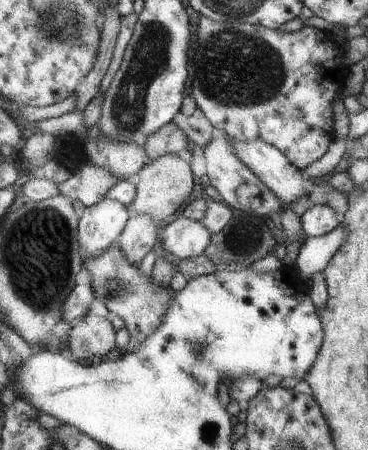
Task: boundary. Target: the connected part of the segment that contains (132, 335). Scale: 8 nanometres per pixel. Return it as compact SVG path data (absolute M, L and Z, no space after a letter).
M114 243L96 258L83 258L82 265L90 275L93 295L100 298L105 308L124 321L129 339L122 351L134 352L146 336L150 336L164 320L164 312L170 306L173 291L167 286L156 286L150 276L138 272L138 265L128 264L120 248Z

